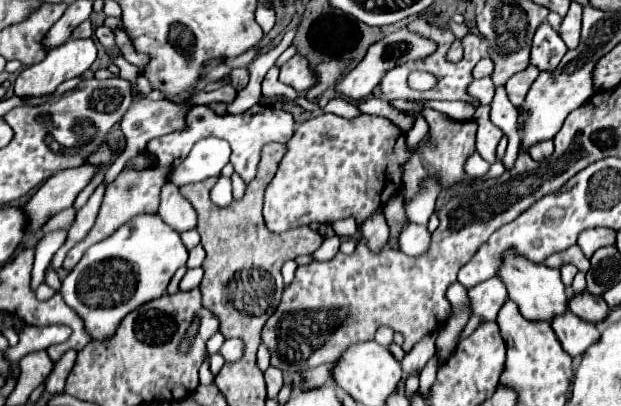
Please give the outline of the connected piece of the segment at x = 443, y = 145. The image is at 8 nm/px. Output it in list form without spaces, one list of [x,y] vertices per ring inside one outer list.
[[[424,109],[422,115],[426,117],[430,131],[428,131],[428,143],[420,145],[404,167],[402,195],[404,199],[412,199],[418,193],[418,187],[423,179],[431,179],[432,177],[440,177],[442,187],[450,187],[458,181],[462,181],[466,177],[464,173],[464,163],[468,159],[468,155],[474,153],[474,137],[476,137],[476,121],[468,119],[468,121],[456,121],[440,111],[434,109]]]

